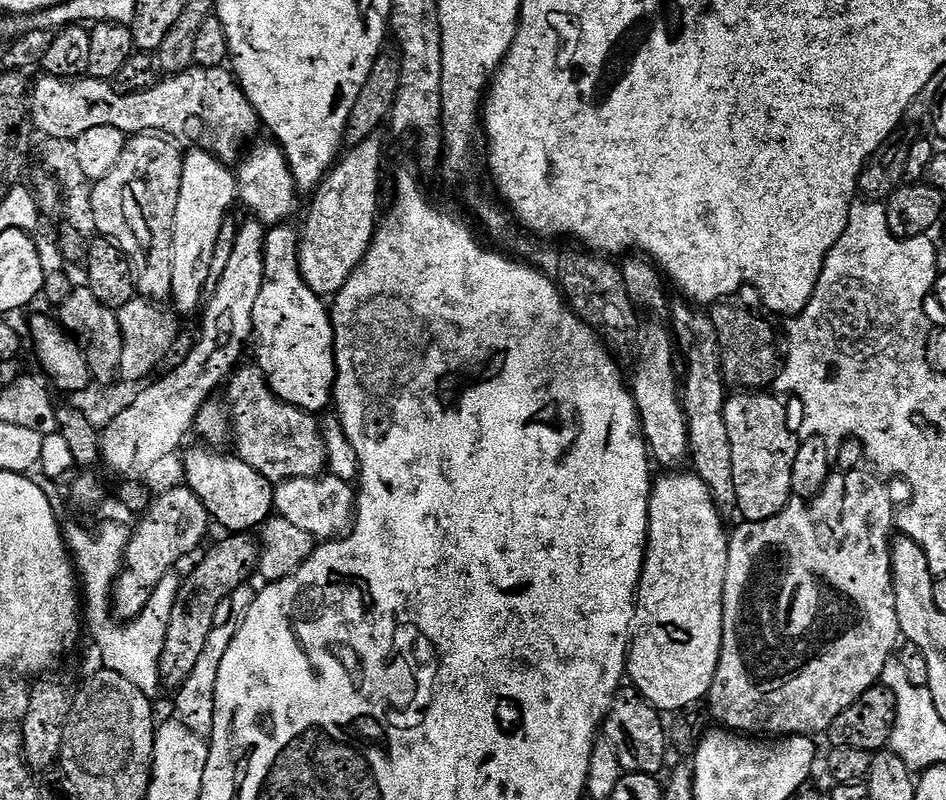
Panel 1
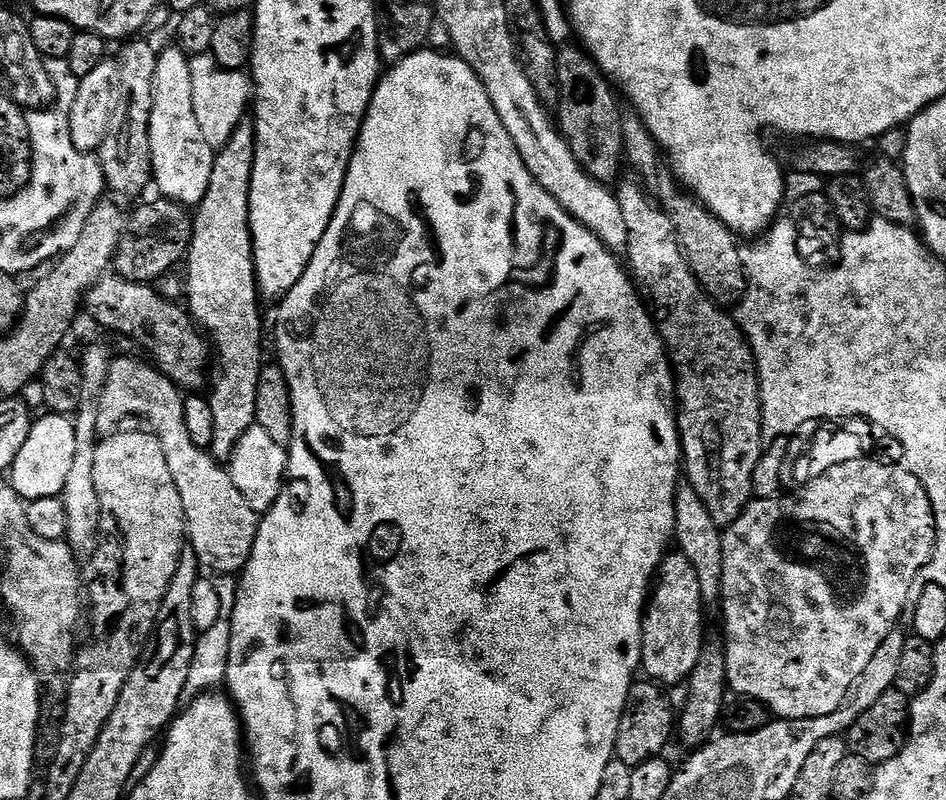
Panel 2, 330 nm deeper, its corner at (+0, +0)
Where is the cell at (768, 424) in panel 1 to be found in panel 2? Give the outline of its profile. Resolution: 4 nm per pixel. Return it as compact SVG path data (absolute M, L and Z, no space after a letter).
M621 183L615 189L618 206L622 206L622 215L626 221L626 257L629 260L627 263L630 265L630 275L643 299L650 305L656 330L664 341L676 378L682 468L686 473L686 482L696 491L698 498L702 498L706 510L710 510L710 518L714 518L716 525L723 530L729 528L752 503L754 466L758 466L760 455L766 447L756 356L752 353L752 345L744 337L743 328L733 317L731 320L724 313L727 311L704 291L698 278L692 273L692 267L688 265L674 226L670 226L670 218L664 213L664 209L653 197L652 200L648 197L651 195L643 183L635 183Z

